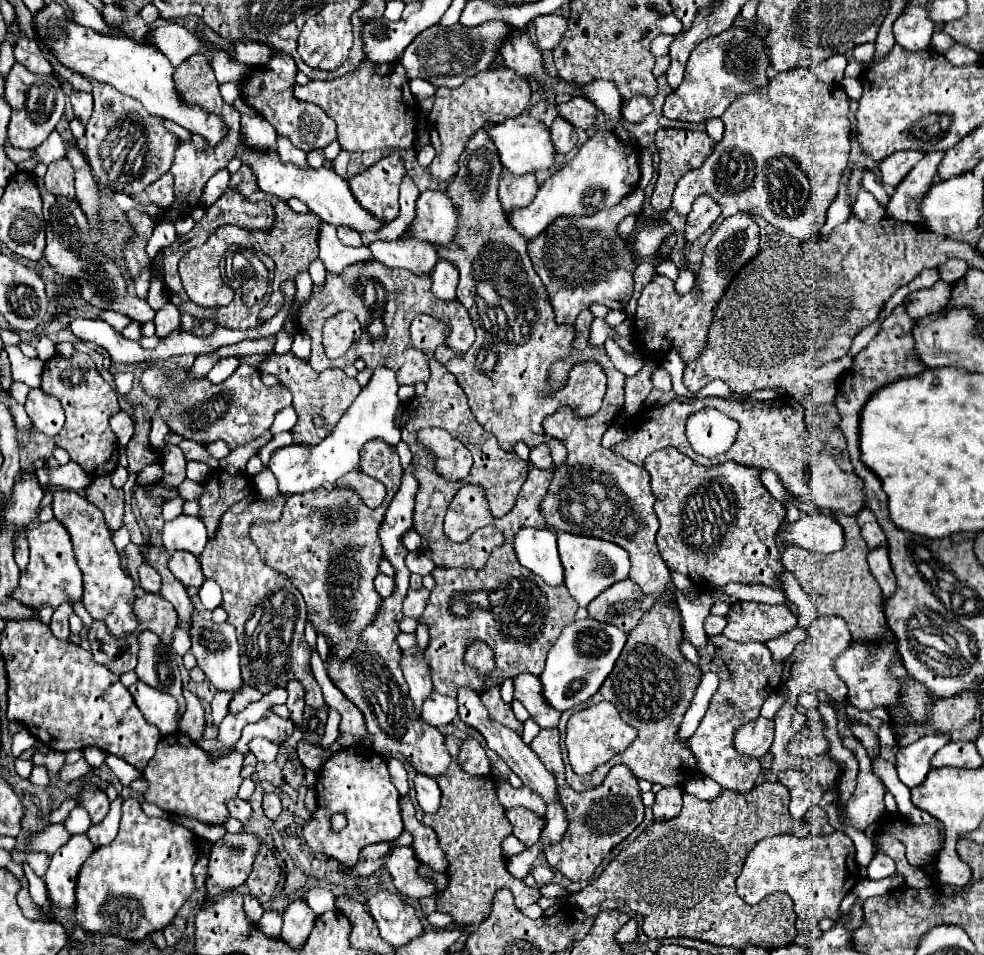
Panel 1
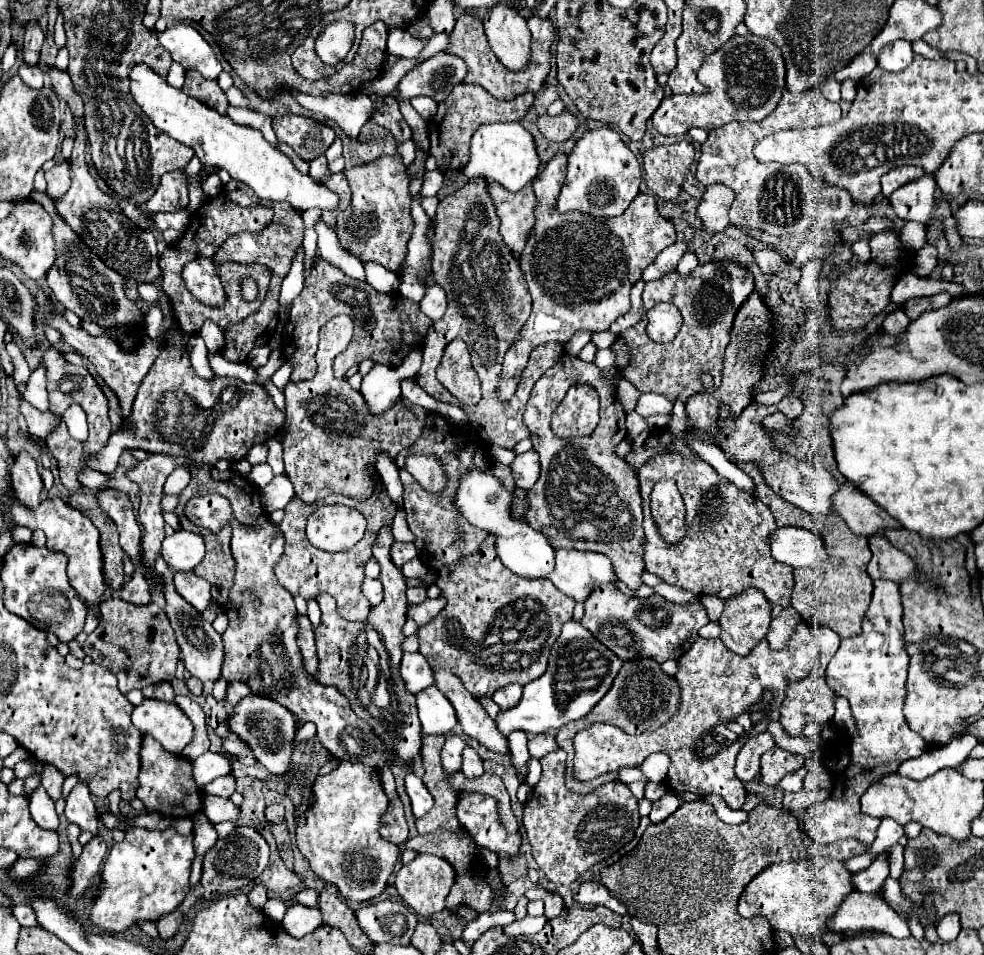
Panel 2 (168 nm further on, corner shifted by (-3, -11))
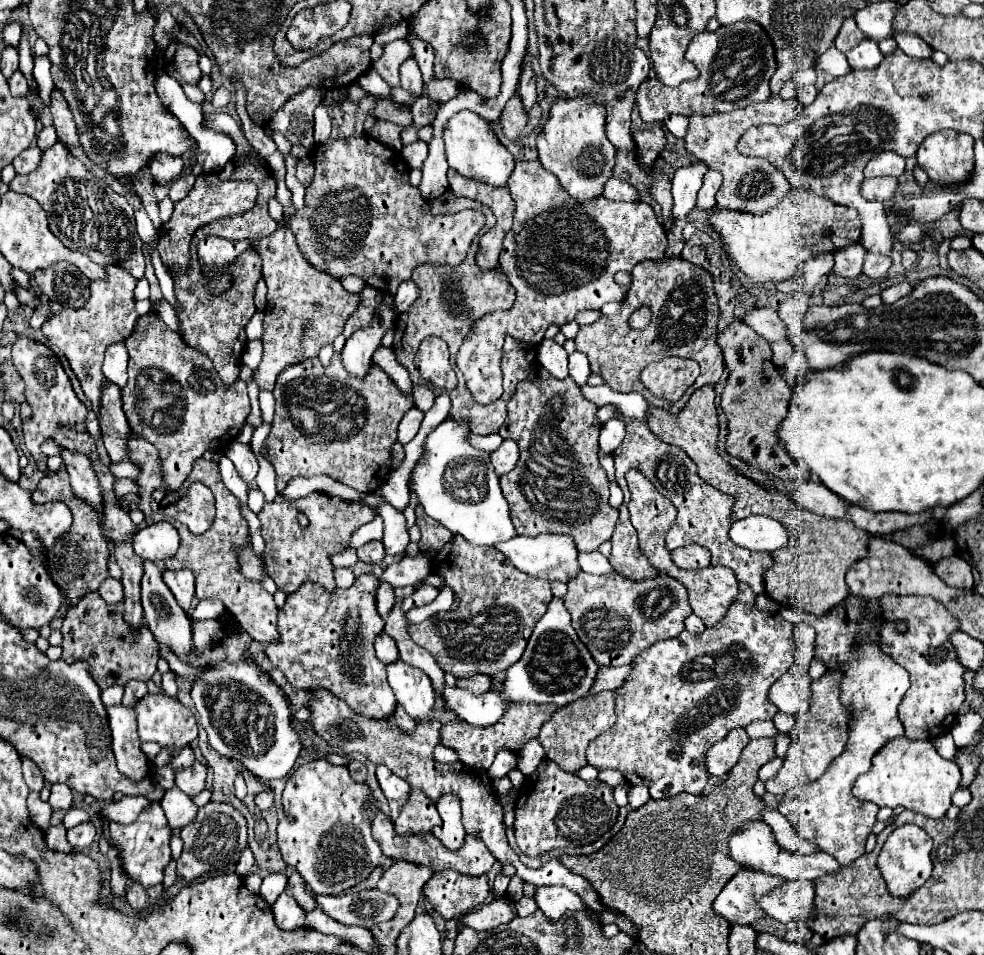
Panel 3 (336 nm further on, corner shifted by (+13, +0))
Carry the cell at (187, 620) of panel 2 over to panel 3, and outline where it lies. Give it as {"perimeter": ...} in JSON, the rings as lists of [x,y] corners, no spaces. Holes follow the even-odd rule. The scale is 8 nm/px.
{"perimeter":[[[144,560],[144,576],[142,576],[142,608],[144,608],[144,620],[148,624],[148,630],[154,634],[156,642],[160,646],[168,646],[178,658],[184,660],[188,656],[192,646],[192,626],[188,614],[182,612],[182,608],[176,604],[172,592],[162,580],[162,568],[158,568],[154,562]]]}

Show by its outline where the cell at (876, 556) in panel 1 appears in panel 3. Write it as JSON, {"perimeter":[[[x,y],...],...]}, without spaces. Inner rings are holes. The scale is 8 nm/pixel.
{"perimeter":[[[848,596],[846,602],[850,608],[844,608],[842,602],[824,616],[814,616],[798,608],[780,608],[780,616],[790,624],[810,624],[816,630],[816,658],[820,658],[826,668],[838,668],[844,672],[840,698],[842,704],[852,712],[852,726],[848,748],[830,764],[828,772],[824,772],[820,780],[788,790],[776,810],[788,818],[794,832],[802,840],[812,842],[822,852],[834,856],[840,866],[848,866],[864,854],[866,838],[870,836],[876,824],[876,814],[880,810],[872,802],[860,802],[858,798],[854,798],[850,790],[856,778],[868,772],[870,760],[880,750],[880,746],[904,734],[898,718],[898,704],[910,688],[908,672],[898,664],[892,664],[888,658],[884,658],[884,652],[880,652],[878,630],[870,630],[860,640],[856,640],[858,620],[862,620],[866,614],[864,600]]]}

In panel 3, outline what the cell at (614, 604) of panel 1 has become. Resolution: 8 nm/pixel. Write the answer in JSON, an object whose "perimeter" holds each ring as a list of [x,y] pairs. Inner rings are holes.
{"perimeter":[[[580,572],[568,582],[564,606],[572,614],[578,638],[592,652],[596,664],[602,666],[630,664],[632,656],[648,648],[648,644],[676,638],[684,630],[684,618],[692,614],[684,584],[664,574],[632,580],[620,572],[602,576]]]}

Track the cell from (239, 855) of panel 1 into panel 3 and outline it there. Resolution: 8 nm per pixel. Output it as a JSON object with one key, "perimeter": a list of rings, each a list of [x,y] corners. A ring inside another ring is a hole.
{"perimeter":[[[208,802],[198,808],[194,822],[186,824],[180,830],[180,838],[184,842],[182,856],[178,860],[178,876],[186,882],[194,882],[200,876],[224,874],[236,868],[240,852],[246,848],[246,820],[244,816],[226,802]]]}

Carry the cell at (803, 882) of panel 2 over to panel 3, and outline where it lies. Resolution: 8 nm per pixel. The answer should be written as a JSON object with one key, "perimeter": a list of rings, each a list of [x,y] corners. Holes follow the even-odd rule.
{"perimeter":[[[738,872],[718,894],[712,908],[714,914],[730,924],[752,924],[764,918],[764,912],[756,910],[756,896],[768,888],[780,886],[782,880],[774,876],[756,876],[756,872]]]}

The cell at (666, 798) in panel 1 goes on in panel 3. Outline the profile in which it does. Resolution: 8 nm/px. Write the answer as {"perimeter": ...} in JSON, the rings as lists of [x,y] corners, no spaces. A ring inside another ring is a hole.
{"perimeter":[[[644,784],[632,786],[632,788],[628,790],[628,804],[630,804],[630,808],[640,808],[640,806],[644,806],[648,800],[650,800],[650,794],[648,794],[648,788],[644,788]]]}

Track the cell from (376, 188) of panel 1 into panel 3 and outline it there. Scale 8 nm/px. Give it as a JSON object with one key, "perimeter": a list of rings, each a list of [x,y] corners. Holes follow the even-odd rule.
{"perimeter":[[[348,136],[348,138],[338,138],[338,140],[326,140],[324,144],[316,144],[314,148],[314,154],[312,156],[312,162],[314,162],[314,178],[312,178],[312,184],[306,188],[306,196],[304,196],[304,202],[306,206],[302,210],[294,210],[294,214],[290,218],[284,218],[286,226],[294,232],[296,236],[296,244],[302,252],[302,256],[320,272],[328,272],[330,276],[342,280],[344,276],[358,276],[366,282],[366,286],[372,286],[388,296],[394,296],[396,288],[404,282],[404,280],[410,280],[412,276],[412,270],[418,266],[418,264],[434,264],[434,266],[458,266],[462,264],[462,260],[466,258],[468,254],[468,248],[474,240],[474,236],[484,228],[484,222],[486,222],[486,216],[478,210],[462,210],[462,212],[456,212],[456,214],[450,214],[450,216],[432,216],[430,210],[428,210],[428,200],[422,198],[420,190],[414,188],[410,182],[408,182],[408,164],[404,162],[402,154],[382,142],[378,142],[376,138],[372,136]]]}

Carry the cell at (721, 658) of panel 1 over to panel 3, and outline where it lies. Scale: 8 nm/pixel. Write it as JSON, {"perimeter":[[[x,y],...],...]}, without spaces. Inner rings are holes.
{"perimeter":[[[740,602],[728,608],[718,626],[706,628],[698,636],[684,630],[672,640],[660,640],[648,646],[630,662],[632,670],[614,694],[616,724],[588,744],[588,764],[598,770],[614,768],[626,776],[638,776],[648,786],[654,800],[672,798],[680,792],[702,794],[708,782],[708,772],[704,772],[704,752],[732,728],[744,728],[754,720],[774,718],[778,708],[768,700],[768,690],[792,666],[794,650],[796,644],[790,622],[778,612],[764,612],[758,610],[756,604]],[[688,674],[706,674],[706,678],[692,682],[688,680]]]}

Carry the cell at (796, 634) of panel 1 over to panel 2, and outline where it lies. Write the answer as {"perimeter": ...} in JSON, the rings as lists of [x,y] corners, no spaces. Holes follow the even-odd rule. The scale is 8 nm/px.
{"perimeter":[[[792,607],[784,609],[784,611],[782,611],[782,615],[780,615],[780,617],[776,617],[776,619],[772,621],[772,627],[770,627],[768,635],[766,635],[766,639],[768,639],[770,647],[772,647],[772,649],[776,649],[776,651],[786,649],[786,647],[788,647],[788,643],[790,643],[790,637],[794,635],[796,625],[798,625],[800,621],[802,621],[802,619],[800,619],[800,615],[796,615],[796,611],[794,611]]]}

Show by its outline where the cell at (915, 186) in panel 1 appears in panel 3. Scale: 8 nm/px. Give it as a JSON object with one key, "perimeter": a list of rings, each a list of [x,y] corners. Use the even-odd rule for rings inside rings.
{"perimeter":[[[864,178],[862,186],[860,186],[860,194],[866,198],[866,200],[876,200],[876,202],[886,202],[894,196],[898,188],[898,180],[896,178]]]}

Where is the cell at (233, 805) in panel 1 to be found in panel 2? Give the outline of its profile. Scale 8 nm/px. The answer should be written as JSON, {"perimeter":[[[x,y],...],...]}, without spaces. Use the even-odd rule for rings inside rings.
{"perimeter":[[[208,795],[208,803],[204,803],[204,815],[212,823],[222,823],[222,821],[238,821],[240,809],[230,801],[222,797]]]}

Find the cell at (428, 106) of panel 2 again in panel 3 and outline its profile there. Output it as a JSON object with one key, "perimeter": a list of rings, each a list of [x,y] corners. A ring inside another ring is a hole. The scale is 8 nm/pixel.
{"perimeter":[[[368,68],[368,72],[364,72],[356,84],[370,96],[386,96],[390,98],[390,86],[380,78],[380,74],[374,68]]]}

